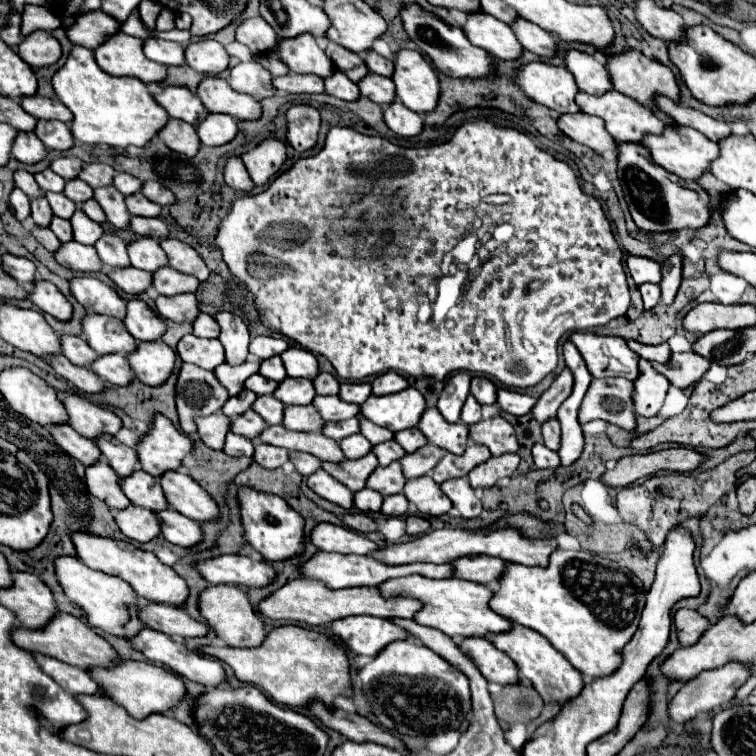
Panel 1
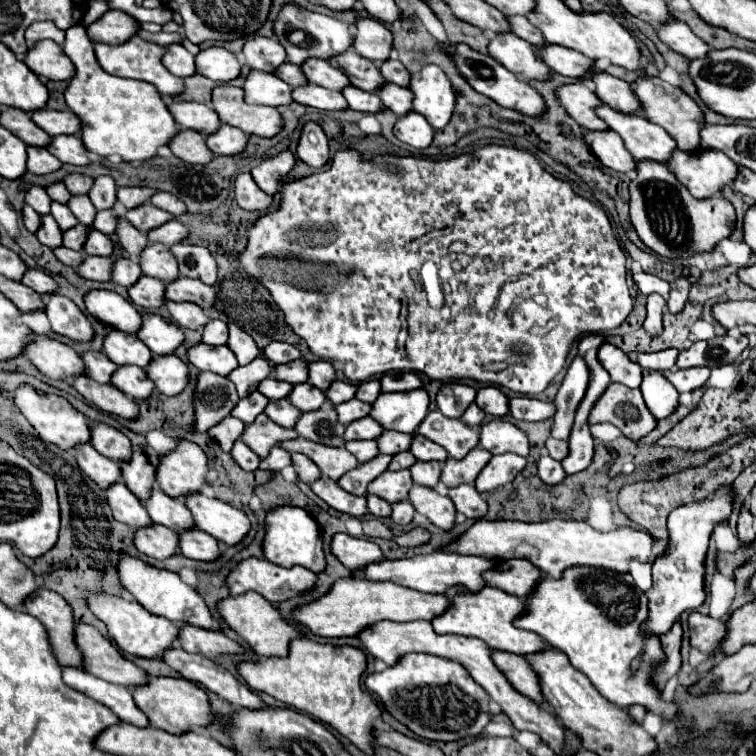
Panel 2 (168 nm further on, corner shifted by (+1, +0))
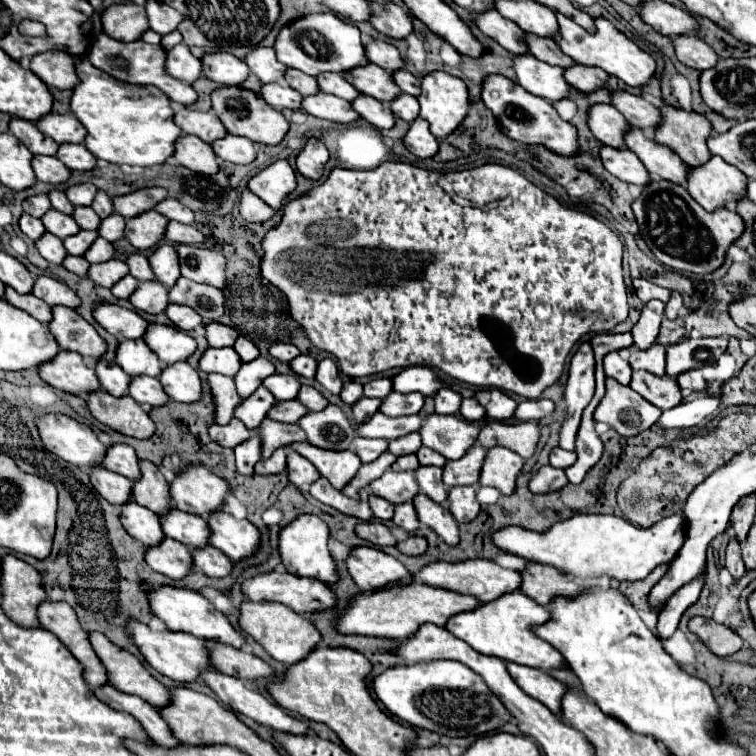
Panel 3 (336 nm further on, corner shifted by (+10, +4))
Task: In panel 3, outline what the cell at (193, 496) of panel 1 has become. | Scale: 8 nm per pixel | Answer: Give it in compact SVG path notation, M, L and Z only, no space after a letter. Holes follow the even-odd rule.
M214 512L208 518L212 536L210 544L226 554L232 562L250 558L260 548L260 532L248 520L236 520L226 512Z

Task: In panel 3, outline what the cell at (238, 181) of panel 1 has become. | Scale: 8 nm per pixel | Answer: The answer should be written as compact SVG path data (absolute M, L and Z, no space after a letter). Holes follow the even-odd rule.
M244 190L242 200L240 200L240 214L246 222L266 222L272 218L274 210L268 204L264 204L262 200L258 200L258 196Z

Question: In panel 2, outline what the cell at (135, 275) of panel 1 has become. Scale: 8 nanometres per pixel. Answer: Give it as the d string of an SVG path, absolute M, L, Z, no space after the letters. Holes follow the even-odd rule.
M141 276L127 292L133 304L141 308L159 308L165 298L165 284L151 276Z

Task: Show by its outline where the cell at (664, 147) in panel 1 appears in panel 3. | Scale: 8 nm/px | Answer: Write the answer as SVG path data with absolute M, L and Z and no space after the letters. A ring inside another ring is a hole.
M712 156L704 166L690 168L686 188L706 212L714 212L726 208L730 196L734 196L736 202L746 198L746 184L748 178L738 168Z

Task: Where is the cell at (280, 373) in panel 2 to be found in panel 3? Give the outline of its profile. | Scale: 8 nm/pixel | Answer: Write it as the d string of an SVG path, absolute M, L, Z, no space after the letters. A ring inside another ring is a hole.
M298 356L298 358L294 358L292 362L290 362L290 366L292 366L292 370L294 370L294 374L298 374L298 376L304 376L304 378L314 378L314 372L316 372L316 368L318 368L318 362L314 360L314 358L310 358L310 356Z

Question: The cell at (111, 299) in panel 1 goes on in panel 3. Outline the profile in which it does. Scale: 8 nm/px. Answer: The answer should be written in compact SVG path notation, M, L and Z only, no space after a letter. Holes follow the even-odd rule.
M98 304L94 308L94 318L118 340L138 340L148 328L148 322L136 310L116 304Z

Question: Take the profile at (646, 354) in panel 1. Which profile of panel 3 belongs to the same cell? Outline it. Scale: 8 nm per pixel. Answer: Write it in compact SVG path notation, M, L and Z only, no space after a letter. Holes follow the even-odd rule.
M654 344L650 350L632 350L630 354L630 366L632 370L646 370L656 376L664 376L664 356L666 350L660 344Z

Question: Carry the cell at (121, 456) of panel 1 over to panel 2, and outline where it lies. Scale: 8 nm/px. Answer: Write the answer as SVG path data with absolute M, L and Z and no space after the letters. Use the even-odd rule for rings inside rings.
M133 450L131 460L127 462L129 464L119 464L123 472L123 482L139 500L145 500L155 486L155 466L141 450Z

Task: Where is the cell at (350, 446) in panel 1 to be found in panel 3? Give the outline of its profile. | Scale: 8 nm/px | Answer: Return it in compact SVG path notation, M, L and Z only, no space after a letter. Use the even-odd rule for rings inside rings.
M356 438L354 440L354 448L356 454L360 456L362 462L374 462L382 452L388 450L388 440L370 440L370 438Z

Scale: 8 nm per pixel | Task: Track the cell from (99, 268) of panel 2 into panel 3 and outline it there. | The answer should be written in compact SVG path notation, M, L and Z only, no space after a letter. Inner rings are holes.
M108 260L108 262L102 262L102 264L92 264L88 278L94 280L96 284L104 286L104 288L112 288L128 272L130 270L128 270L126 262L122 262L122 260Z

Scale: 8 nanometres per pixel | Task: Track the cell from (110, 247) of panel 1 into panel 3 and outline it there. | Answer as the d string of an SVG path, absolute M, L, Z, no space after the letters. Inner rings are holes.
M128 274L128 276L124 276L118 284L114 284L112 294L114 294L118 300L124 300L124 298L130 298L130 296L132 296L134 288L138 288L138 280Z

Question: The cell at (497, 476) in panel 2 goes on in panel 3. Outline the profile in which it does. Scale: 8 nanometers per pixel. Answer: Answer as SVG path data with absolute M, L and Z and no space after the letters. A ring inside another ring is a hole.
M494 446L488 450L480 484L498 488L502 494L510 496L516 490L516 478L520 476L522 466L524 458L520 458L516 452L502 446Z

